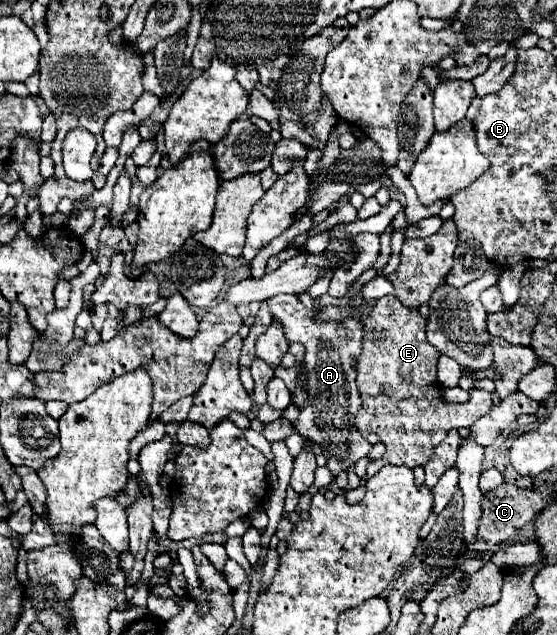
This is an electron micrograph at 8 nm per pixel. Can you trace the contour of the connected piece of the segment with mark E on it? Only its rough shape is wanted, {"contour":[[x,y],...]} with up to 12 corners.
{"contour":[[397,297],[363,321],[361,435],[425,467],[493,407],[443,399],[427,319]]}

